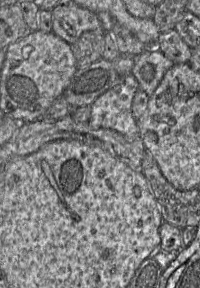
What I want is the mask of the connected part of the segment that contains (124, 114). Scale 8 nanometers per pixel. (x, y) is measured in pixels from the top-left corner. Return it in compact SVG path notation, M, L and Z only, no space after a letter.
M132 73L120 84L100 95L91 105L89 125L93 129L111 129L132 141L139 137L139 127L132 113L132 103L139 83Z

